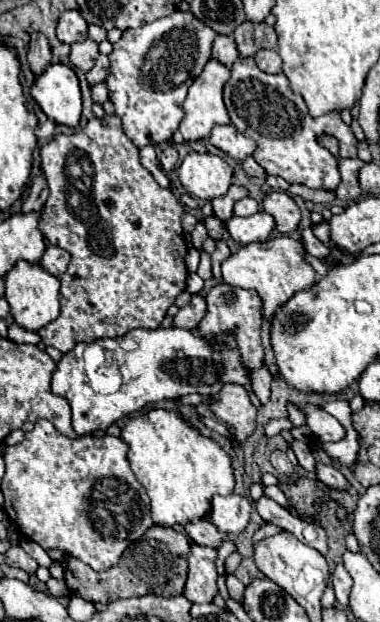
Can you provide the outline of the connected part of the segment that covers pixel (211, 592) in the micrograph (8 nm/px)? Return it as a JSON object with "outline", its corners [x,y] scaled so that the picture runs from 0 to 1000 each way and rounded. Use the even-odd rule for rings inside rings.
{"outline":[[[505,875],[500,878],[500,891],[495,891],[495,932],[484,942],[484,958],[500,968],[558,968],[558,961],[568,958],[574,945],[568,945],[568,884],[547,881],[547,878],[521,878]]]}

